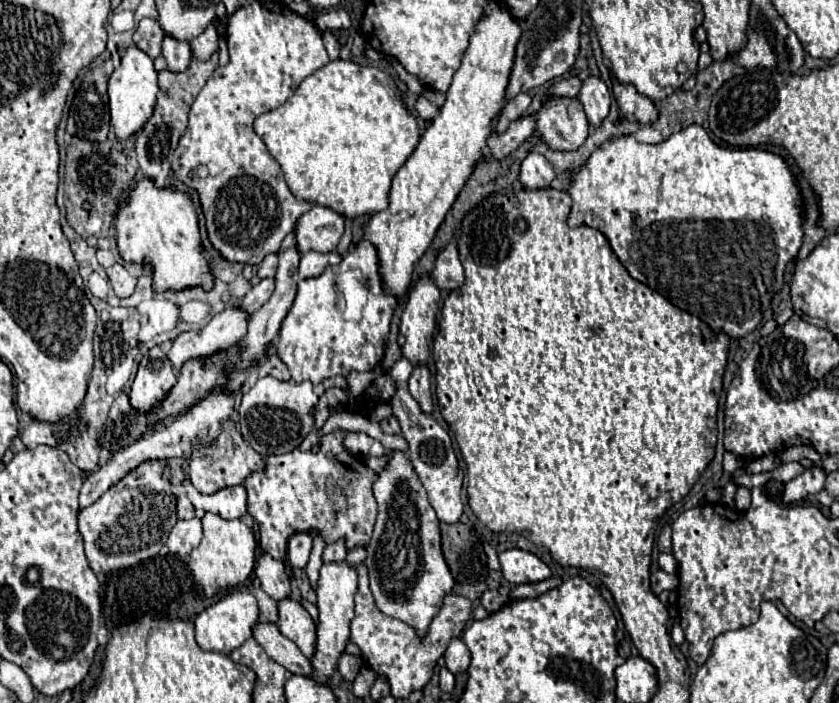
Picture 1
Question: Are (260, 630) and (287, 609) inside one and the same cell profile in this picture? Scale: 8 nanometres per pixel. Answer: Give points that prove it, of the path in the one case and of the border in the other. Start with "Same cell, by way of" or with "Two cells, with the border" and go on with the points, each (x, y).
Two cells, with the border (277, 623), (280, 632), (286, 638), (292, 640), (300, 649), (300, 652), (310, 659)

